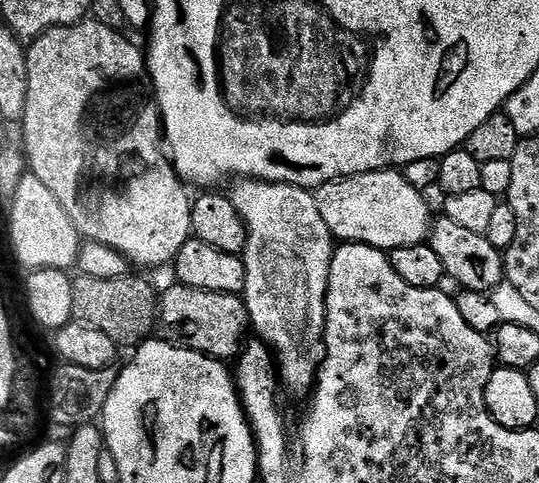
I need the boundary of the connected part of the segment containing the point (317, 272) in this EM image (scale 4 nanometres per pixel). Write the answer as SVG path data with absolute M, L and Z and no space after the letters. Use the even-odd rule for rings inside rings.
M242 178L234 183L233 190L228 191L229 199L247 230L243 297L249 325L255 334L257 330L256 337L272 349L280 385L293 394L308 395L317 385L317 374L325 359L325 297L335 249L333 233L323 224L323 216L319 216L316 197L303 187L260 182L257 178Z

